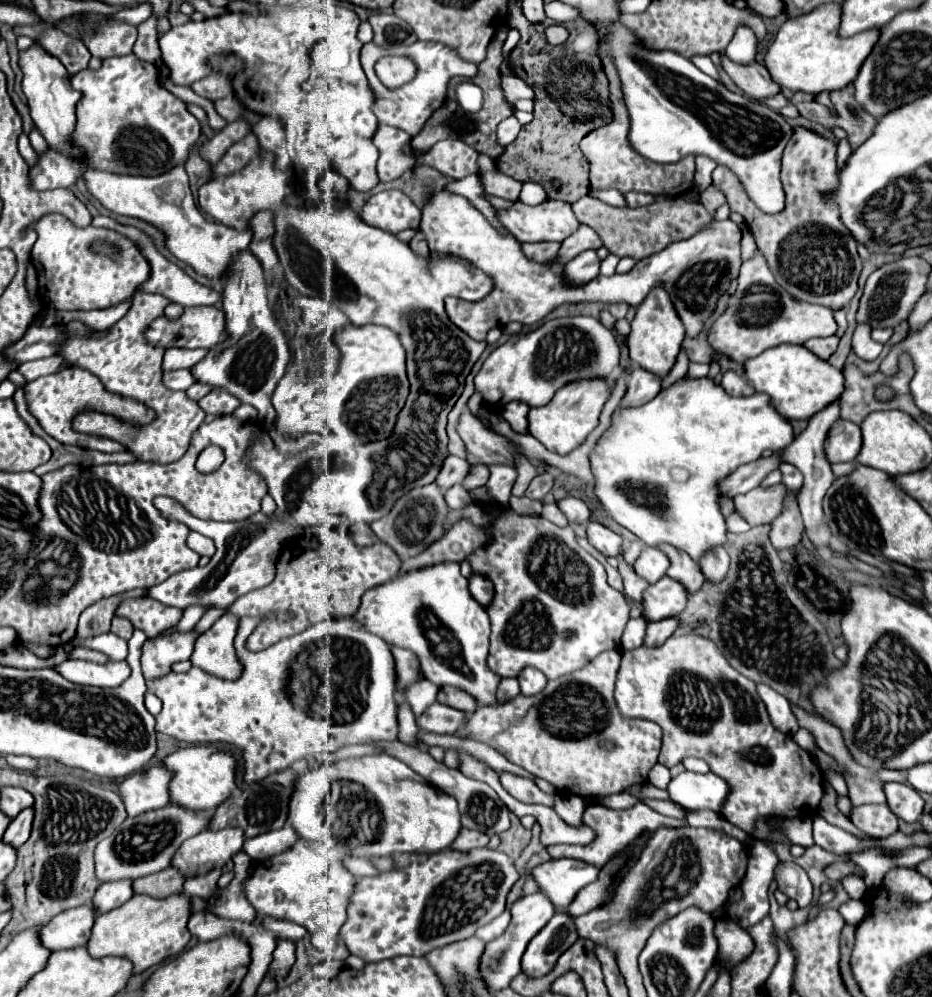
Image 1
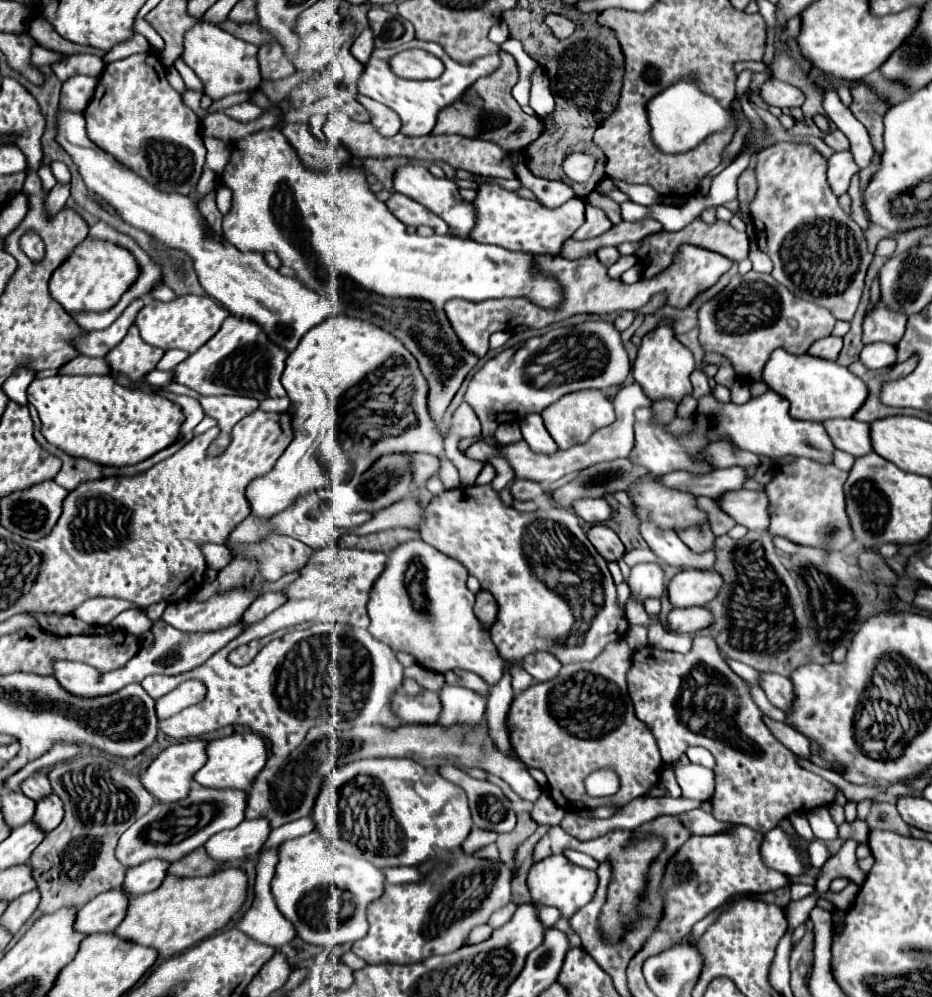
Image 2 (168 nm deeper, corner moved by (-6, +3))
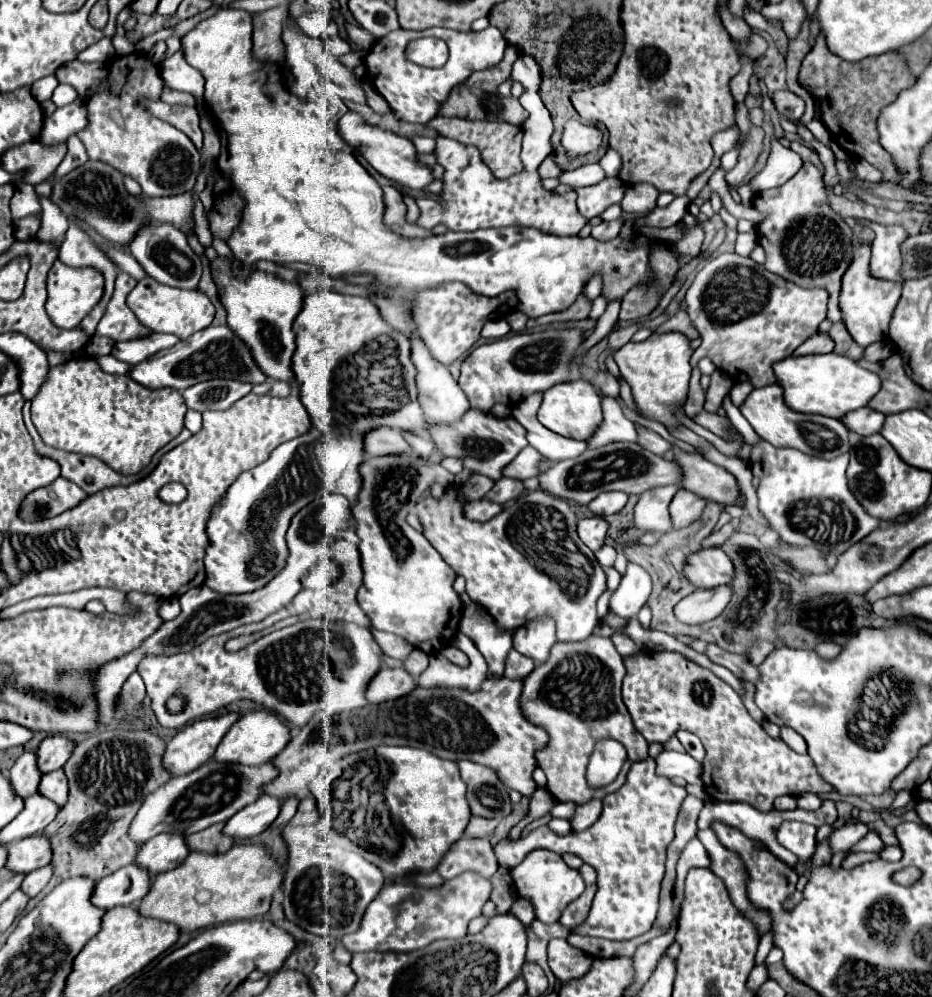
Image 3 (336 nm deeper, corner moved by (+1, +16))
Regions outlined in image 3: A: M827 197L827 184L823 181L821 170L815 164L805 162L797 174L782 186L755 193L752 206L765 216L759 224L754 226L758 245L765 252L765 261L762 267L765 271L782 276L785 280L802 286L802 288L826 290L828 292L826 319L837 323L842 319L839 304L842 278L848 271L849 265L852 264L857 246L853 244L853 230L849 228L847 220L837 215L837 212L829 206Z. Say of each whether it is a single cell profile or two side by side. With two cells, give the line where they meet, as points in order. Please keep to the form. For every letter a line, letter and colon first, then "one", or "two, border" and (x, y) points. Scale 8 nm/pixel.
A: one

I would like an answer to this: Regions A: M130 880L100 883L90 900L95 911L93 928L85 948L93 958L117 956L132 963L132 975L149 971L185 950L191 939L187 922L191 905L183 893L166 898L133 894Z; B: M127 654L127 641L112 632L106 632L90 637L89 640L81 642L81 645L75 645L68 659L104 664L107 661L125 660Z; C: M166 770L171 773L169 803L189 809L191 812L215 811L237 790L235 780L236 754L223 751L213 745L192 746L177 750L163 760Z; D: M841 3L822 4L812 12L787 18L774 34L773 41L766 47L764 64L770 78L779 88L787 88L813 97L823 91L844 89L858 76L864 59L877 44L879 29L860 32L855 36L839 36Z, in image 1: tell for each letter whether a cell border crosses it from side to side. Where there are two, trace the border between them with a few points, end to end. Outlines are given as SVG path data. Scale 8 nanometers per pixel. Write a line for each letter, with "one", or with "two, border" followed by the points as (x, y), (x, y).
A: two, border (133, 894), (117, 907), (95, 915)
B: two, border (81, 645), (98, 649), (108, 660)
C: one
D: one

